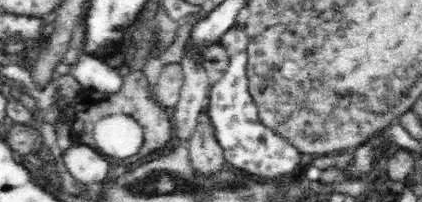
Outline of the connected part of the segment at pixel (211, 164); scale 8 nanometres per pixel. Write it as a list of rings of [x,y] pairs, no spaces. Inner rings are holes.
[[[205,104],[201,114],[199,114],[195,132],[185,142],[188,145],[187,150],[194,169],[203,175],[212,175],[220,167],[227,164],[224,159],[223,147],[219,145],[218,139],[215,138],[215,129],[213,129],[213,124],[208,117],[209,114]]]

